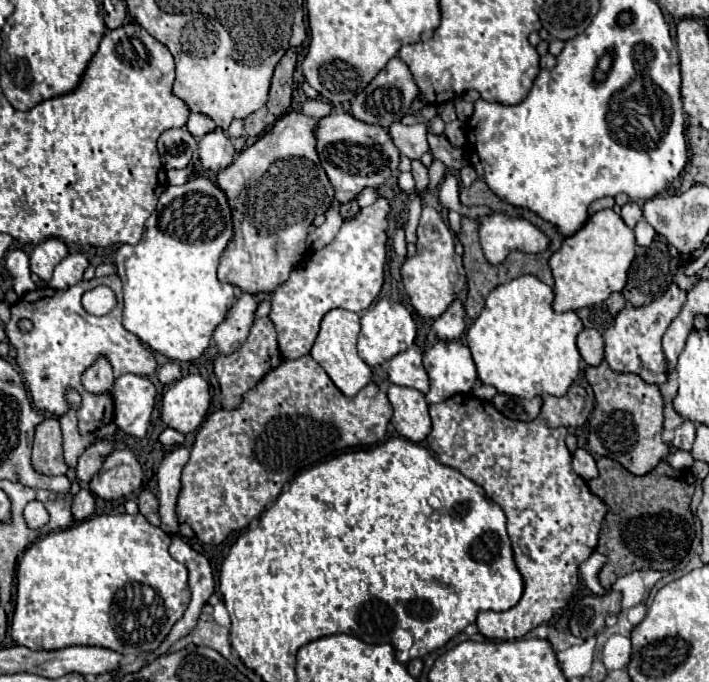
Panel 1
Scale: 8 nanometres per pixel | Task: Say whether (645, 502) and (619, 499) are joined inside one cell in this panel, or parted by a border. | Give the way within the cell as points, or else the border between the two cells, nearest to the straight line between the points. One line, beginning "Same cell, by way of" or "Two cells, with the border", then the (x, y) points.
Same cell, by way of (632, 499)

